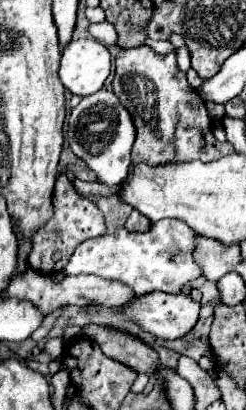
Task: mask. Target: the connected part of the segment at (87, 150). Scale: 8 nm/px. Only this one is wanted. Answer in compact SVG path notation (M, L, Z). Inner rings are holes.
M99 90L85 96L77 108L71 110L67 138L71 150L85 160L101 184L121 184L131 166L131 146L135 142L135 126L129 112L121 106L117 96L109 90Z

